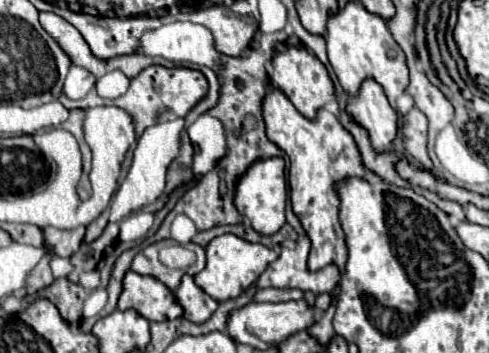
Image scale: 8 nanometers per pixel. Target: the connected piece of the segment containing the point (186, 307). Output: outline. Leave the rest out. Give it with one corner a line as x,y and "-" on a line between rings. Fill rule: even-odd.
183,274
179,288
175,290
175,302
181,304
183,316
191,322
205,322
217,308
217,300
209,298
189,274

